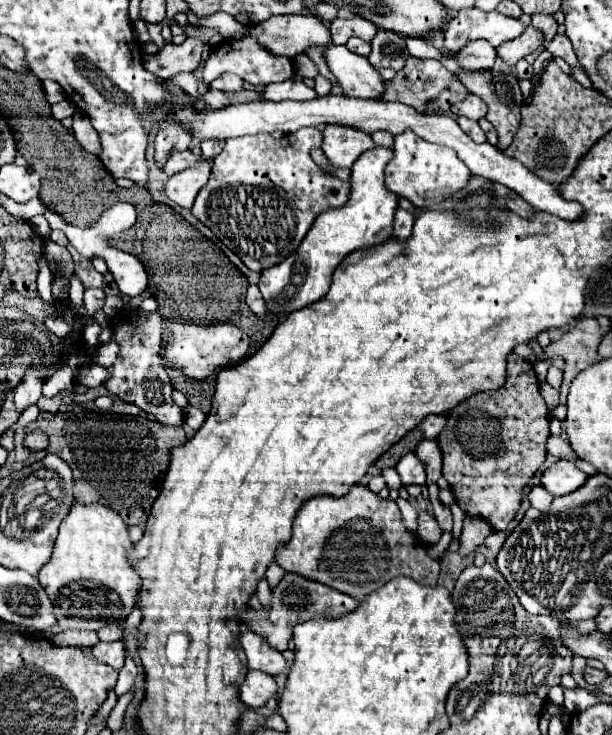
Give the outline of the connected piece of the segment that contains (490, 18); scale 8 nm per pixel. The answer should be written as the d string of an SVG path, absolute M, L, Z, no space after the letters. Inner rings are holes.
M476 7L460 9L456 17L446 23L444 49L446 53L458 53L468 41L484 39L492 47L498 47L506 41L520 37L526 31L526 25L520 19L506 17L498 11L480 11Z

